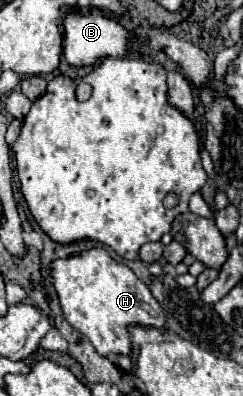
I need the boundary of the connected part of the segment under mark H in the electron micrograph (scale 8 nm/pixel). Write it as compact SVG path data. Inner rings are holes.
M93 248L67 260L55 260L51 268L53 286L59 294L65 320L83 336L87 336L101 356L105 358L115 358L119 354L131 356L129 326L141 328L153 326L161 332L167 332L165 312L153 298L149 288L133 274L131 268L115 262L107 254L107 250ZM149 310L155 310L157 316L153 318Z

